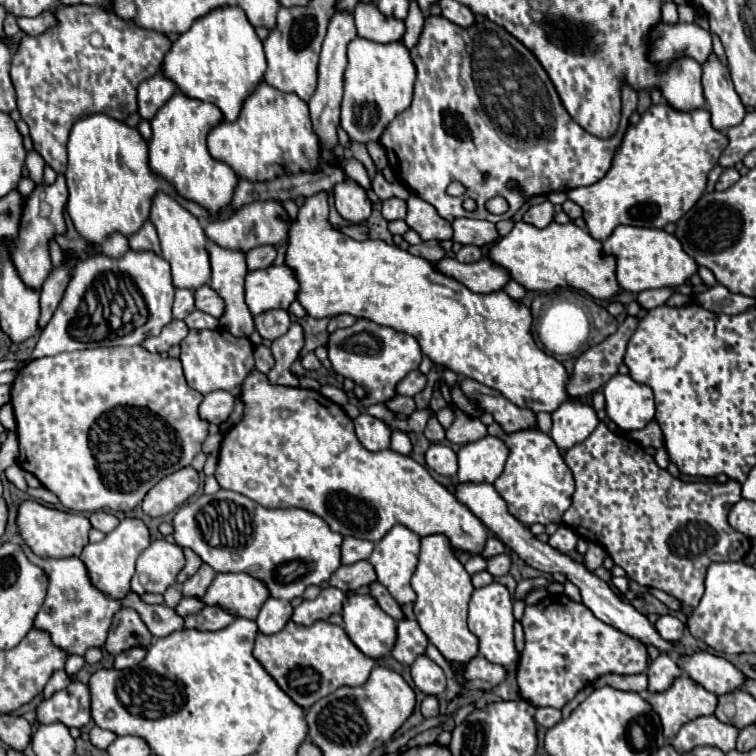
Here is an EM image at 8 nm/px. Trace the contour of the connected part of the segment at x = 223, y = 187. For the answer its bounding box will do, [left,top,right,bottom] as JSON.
[149,93,237,215]

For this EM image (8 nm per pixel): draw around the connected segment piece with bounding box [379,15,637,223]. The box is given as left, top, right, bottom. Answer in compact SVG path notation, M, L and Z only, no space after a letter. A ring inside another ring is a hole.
M431 15L425 19L421 39L411 49L411 57L417 67L413 105L385 127L379 143L387 151L389 167L399 183L431 203L447 221L473 217L497 223L511 219L533 195L549 195L551 191L567 193L575 187L597 183L609 171L613 155L621 147L625 129L629 127L629 117L637 109L637 93L631 87L623 87L619 131L609 139L589 135L565 111L537 57L493 21L461 29L445 17ZM479 97L485 109L489 109L489 116L479 105ZM447 111L453 113L449 117L453 121L451 127L447 127ZM451 181L463 183L467 193L461 197L447 195ZM509 181L515 181L517 187L511 189ZM497 195L509 203L505 215L491 215L485 209L485 203ZM465 197L477 203L475 213L463 209Z

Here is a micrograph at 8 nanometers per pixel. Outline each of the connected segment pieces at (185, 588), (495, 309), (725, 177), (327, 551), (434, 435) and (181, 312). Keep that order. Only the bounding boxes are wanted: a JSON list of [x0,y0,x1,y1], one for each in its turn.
[[181,563,217,597],[285,191,569,413],[715,169,741,191],[175,489,343,599],[425,415,445,443],[173,289,195,319]]

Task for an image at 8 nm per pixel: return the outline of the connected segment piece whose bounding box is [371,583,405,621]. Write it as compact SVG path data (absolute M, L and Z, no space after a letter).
M373 583L373 585L371 585L371 595L377 599L379 607L381 607L387 615L391 615L395 621L405 619L405 613L401 611L401 605L389 595L389 591L387 591L381 583Z

